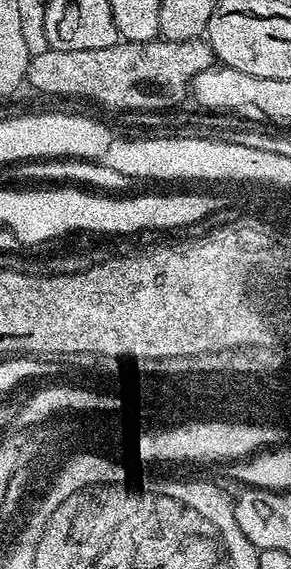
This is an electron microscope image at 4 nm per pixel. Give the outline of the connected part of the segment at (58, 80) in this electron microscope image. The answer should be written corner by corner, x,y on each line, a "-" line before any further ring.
159,38
159,39
151,39
149,43
126,43
126,42
119,42
114,44
110,49
78,49
77,51
54,51
54,50
48,50
46,53
38,53
37,55
31,56
28,60
28,73
26,76
26,83
27,86
32,86
29,87
33,92
39,93
41,95
70,95
75,97
77,100
80,101
85,101
84,99
93,99
94,102
96,103
101,103
102,106
104,107
117,107
118,110
120,111
164,111
167,109
167,107
172,107
175,108
177,105
175,103
180,103
186,96
189,94
191,85
192,85
192,78
199,74
200,71
206,71
208,70
209,67
213,66
214,63
214,56
212,54
212,49
211,47
208,46
207,42
201,41
200,39
191,39
190,41
178,41
175,43
174,41
166,41
165,39

